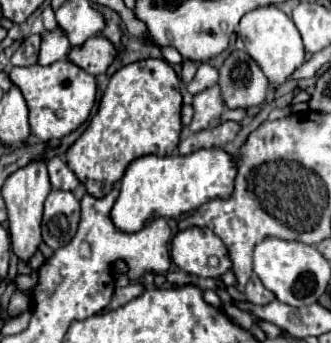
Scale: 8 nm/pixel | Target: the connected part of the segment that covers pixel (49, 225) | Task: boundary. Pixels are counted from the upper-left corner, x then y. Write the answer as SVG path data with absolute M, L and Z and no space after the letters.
M53 189L45 201L45 213L41 223L43 241L51 249L59 249L67 245L77 231L79 217L81 217L81 209L73 193Z

